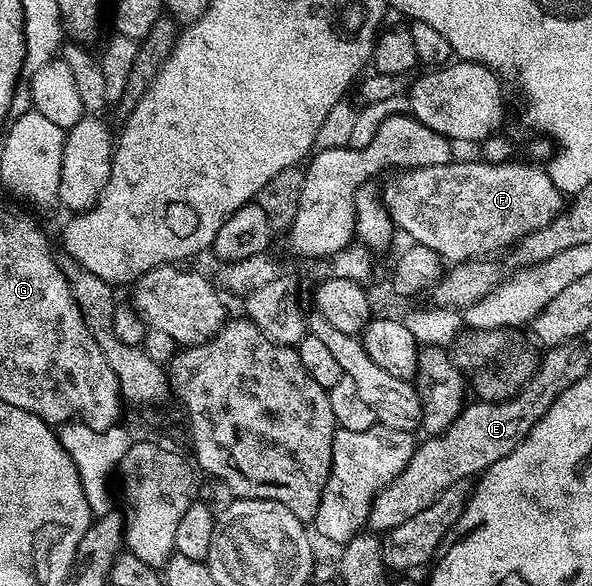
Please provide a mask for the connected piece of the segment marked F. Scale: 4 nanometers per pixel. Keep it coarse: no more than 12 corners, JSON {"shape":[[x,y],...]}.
{"shape":[[454,161],[380,188],[398,232],[454,264],[563,209],[544,166]]}

